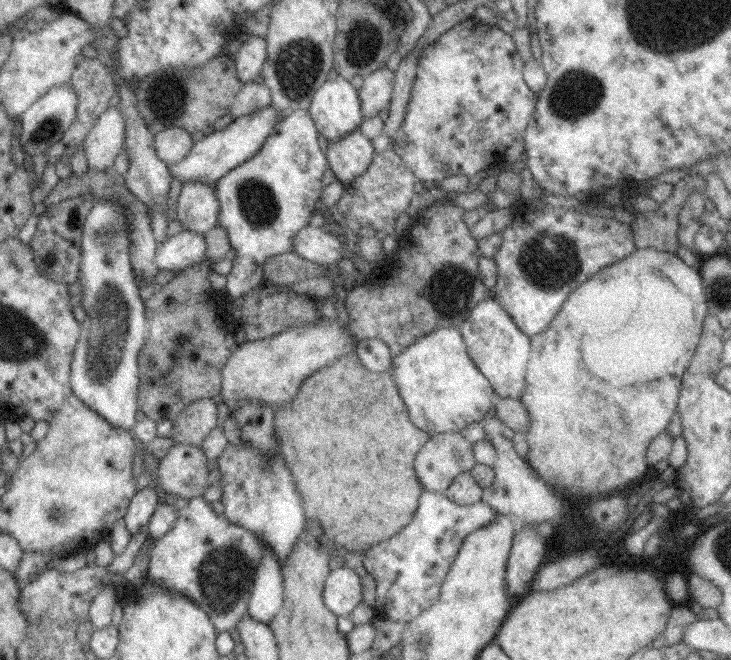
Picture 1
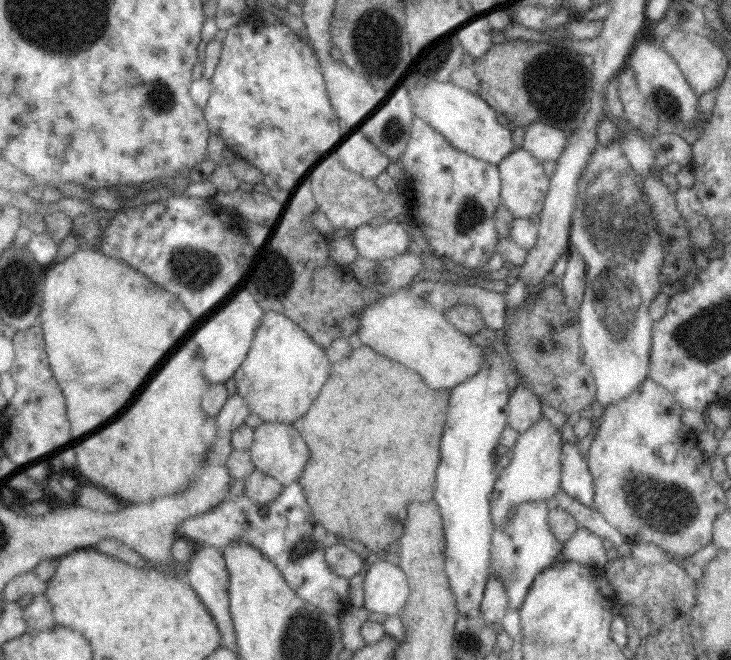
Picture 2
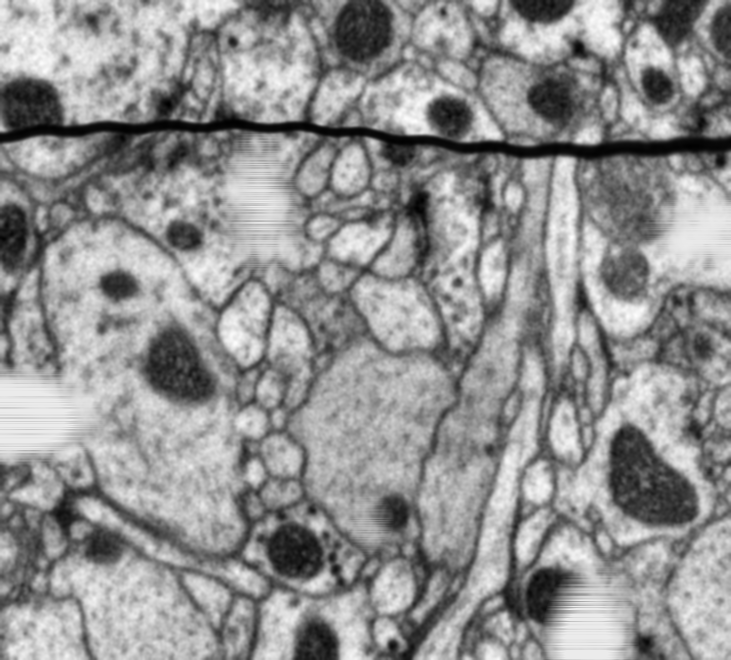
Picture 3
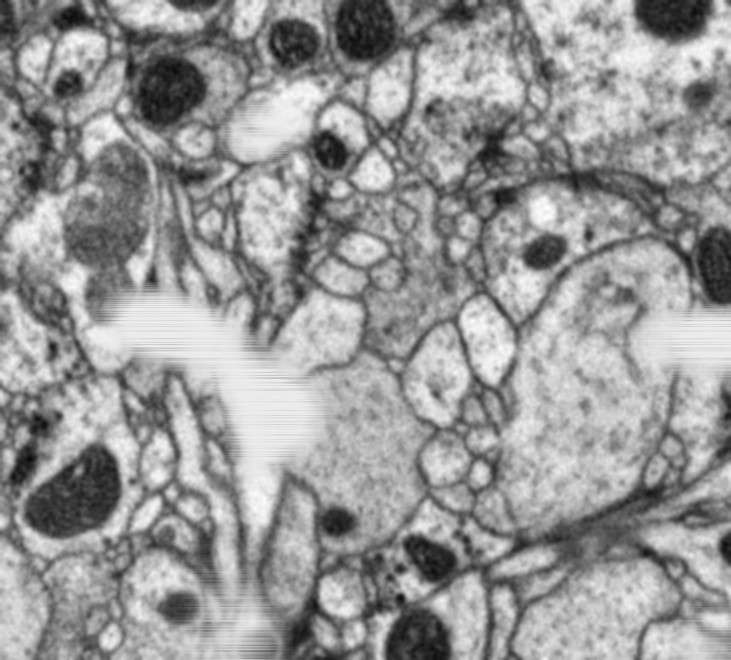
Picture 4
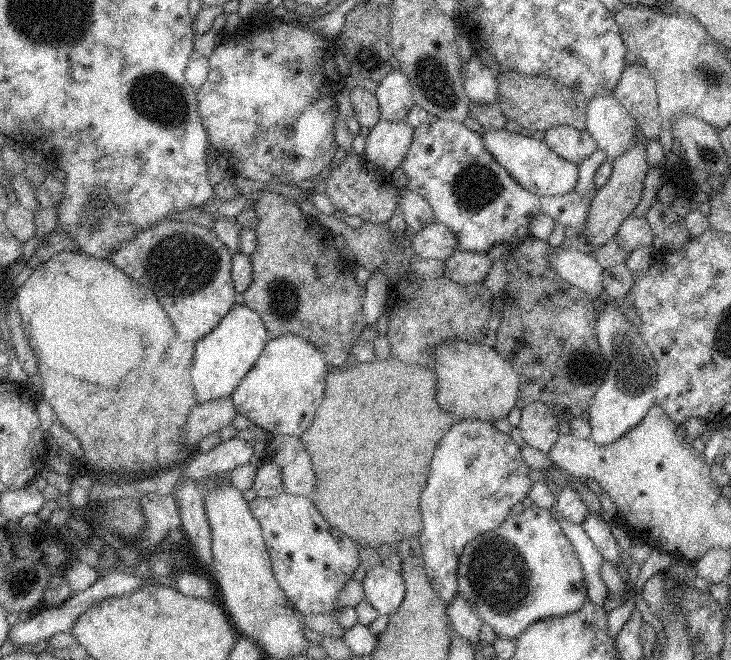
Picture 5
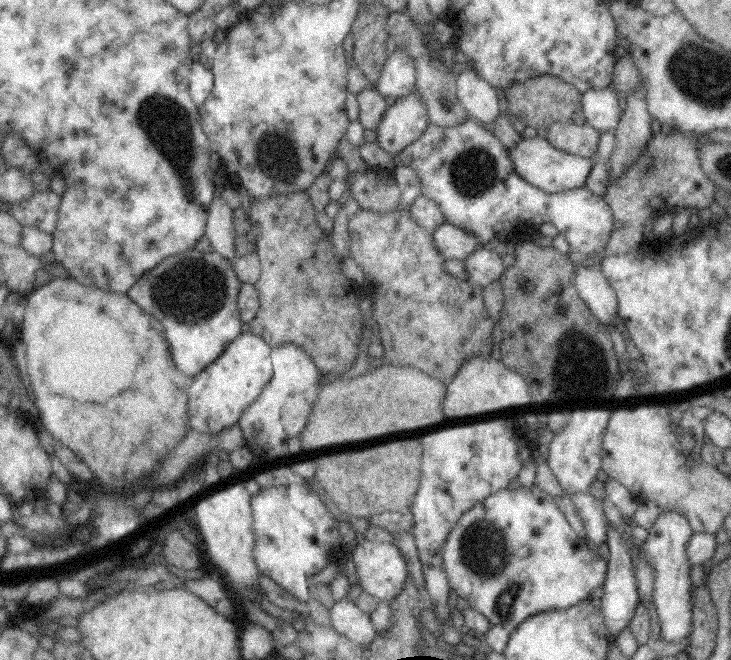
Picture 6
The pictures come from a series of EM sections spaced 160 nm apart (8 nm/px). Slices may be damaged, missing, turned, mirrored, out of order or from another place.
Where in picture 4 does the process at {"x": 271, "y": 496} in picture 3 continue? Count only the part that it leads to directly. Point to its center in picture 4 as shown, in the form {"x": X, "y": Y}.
{"x": 460, "y": 499}

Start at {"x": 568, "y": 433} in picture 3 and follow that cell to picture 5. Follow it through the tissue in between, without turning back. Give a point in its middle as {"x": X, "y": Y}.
{"x": 594, "y": 525}

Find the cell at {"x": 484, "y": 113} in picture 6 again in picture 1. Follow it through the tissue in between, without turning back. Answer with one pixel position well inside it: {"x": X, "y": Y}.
{"x": 249, "y": 60}

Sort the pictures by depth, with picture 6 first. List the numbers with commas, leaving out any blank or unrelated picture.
6, 5, 1, 2, 4, 3

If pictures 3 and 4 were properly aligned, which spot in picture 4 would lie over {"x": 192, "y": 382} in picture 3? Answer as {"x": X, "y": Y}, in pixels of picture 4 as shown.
{"x": 538, "y": 392}

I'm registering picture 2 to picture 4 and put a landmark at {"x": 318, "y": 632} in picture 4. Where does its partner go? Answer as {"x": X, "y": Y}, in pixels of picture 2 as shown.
{"x": 409, "y": 629}

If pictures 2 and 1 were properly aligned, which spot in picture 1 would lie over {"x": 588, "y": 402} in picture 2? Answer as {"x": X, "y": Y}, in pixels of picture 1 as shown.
{"x": 139, "y": 406}

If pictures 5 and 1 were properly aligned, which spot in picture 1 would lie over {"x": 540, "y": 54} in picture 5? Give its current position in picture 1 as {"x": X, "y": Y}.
{"x": 190, "y": 54}

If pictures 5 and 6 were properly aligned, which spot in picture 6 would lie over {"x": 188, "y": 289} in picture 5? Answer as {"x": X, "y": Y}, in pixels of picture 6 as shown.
{"x": 194, "y": 312}

